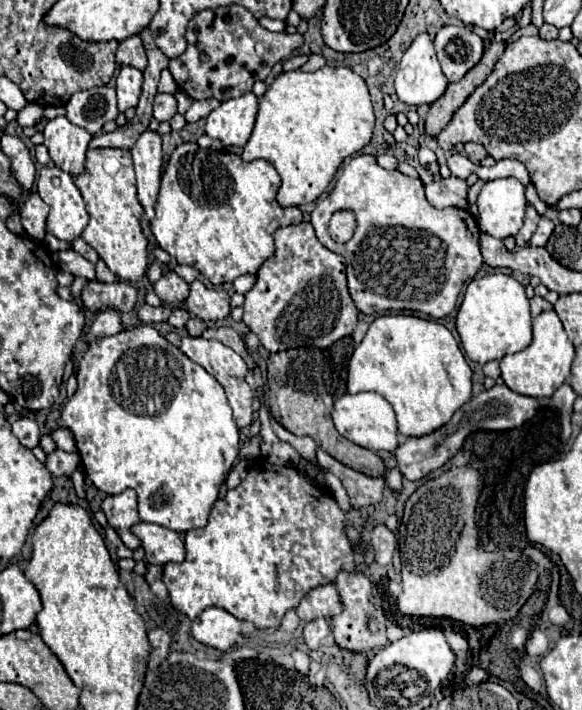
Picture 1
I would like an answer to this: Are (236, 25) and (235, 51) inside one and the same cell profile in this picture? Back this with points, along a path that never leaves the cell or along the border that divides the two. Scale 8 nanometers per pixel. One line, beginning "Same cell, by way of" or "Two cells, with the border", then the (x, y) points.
Same cell, by way of (225, 32)

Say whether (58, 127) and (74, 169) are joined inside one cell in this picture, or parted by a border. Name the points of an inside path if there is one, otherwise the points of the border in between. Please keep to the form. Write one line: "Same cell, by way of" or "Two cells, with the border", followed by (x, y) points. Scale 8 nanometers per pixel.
Same cell, by way of (66, 125), (65, 133), (67, 152), (77, 158)

